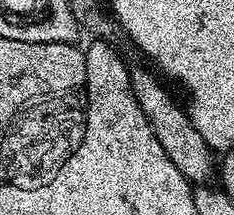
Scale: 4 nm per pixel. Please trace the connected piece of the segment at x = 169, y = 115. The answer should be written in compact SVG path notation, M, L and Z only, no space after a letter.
M132 65L130 67L133 96L137 96L137 104L141 104L141 112L145 112L145 120L149 120L149 128L153 128L153 136L157 136L161 148L165 148L165 156L169 156L169 160L177 164L177 172L181 172L181 176L185 176L192 184L206 183L203 181L214 170L216 173L216 155L211 146L205 144L205 136L201 136L201 132L193 128L190 113L184 107L183 110L179 107L178 100L159 83L155 76L156 71L151 70L146 70L143 66Z

